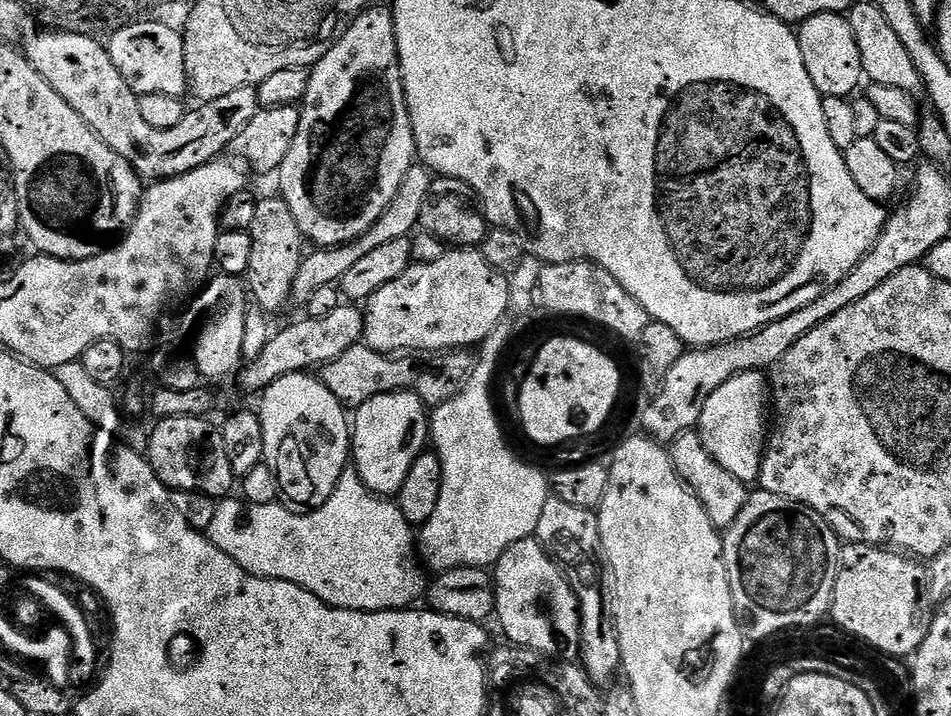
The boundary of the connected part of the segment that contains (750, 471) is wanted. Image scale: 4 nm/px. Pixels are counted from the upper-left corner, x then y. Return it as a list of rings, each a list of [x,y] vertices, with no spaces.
[[[763,371],[739,372],[737,376],[731,376],[706,402],[702,410],[702,418],[698,425],[698,431],[706,450],[722,466],[722,470],[730,470],[734,478],[738,478],[746,485],[752,486],[760,479],[760,467],[764,461],[766,447],[766,420],[764,424],[764,411],[770,408],[770,380]]]

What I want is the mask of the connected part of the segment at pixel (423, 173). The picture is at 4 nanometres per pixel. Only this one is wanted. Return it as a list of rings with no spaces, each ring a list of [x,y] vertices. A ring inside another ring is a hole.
[[[419,162],[413,164],[410,170],[406,170],[406,178],[402,178],[402,186],[398,186],[398,194],[394,194],[394,202],[390,202],[382,218],[378,218],[378,222],[374,222],[374,226],[370,226],[366,234],[362,234],[358,239],[351,240],[349,244],[344,244],[340,248],[317,247],[312,250],[316,252],[310,253],[309,256],[307,253],[298,266],[298,278],[294,278],[291,303],[300,304],[300,306],[308,305],[316,291],[322,290],[322,286],[339,285],[346,273],[356,263],[362,262],[366,254],[378,250],[378,246],[383,246],[385,242],[394,242],[394,238],[411,237],[417,231],[422,214],[422,202],[426,202],[426,194],[430,190],[433,179],[433,173],[429,172],[423,164]]]

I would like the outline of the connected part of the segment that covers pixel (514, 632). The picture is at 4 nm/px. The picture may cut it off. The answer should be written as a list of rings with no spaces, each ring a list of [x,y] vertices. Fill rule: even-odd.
[[[535,538],[514,542],[494,565],[495,619],[513,645],[572,662],[580,656],[580,603],[562,571]]]

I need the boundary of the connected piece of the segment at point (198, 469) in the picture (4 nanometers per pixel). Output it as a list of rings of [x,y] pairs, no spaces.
[[[179,416],[155,421],[156,429],[151,429],[148,437],[146,459],[154,474],[158,474],[168,489],[201,492],[213,498],[224,498],[231,493],[228,491],[232,483],[237,483],[238,477],[227,457],[221,429],[210,421],[202,416]]]

